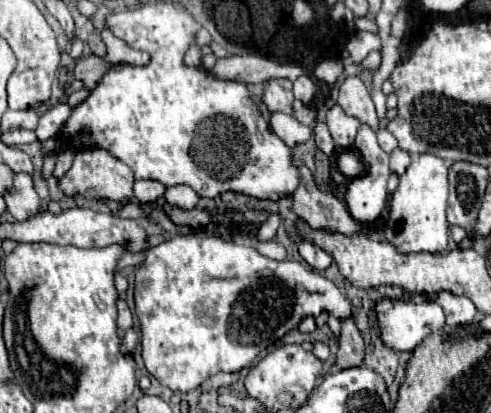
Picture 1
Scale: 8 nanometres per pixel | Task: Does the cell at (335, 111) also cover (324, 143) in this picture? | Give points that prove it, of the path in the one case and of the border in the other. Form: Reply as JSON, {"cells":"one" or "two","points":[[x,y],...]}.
{"cells":"two","points":[[326,123],[327,127],[329,128],[329,133],[331,133],[331,137],[334,139],[334,142],[336,143],[338,149]]}

